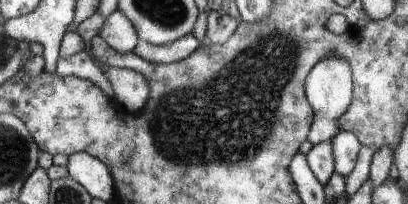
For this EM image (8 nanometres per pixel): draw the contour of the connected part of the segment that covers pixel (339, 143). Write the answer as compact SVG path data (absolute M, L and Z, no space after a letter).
M341 131L331 139L335 171L345 178L356 167L359 151L362 149L360 140L349 131Z

